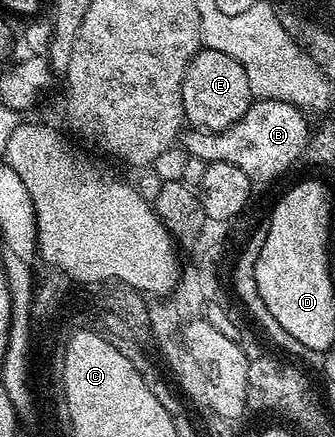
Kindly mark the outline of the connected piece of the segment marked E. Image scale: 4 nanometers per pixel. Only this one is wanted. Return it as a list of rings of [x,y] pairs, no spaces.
[[[208,48],[198,50],[183,80],[183,108],[190,127],[214,132],[225,130],[234,126],[254,101],[251,84],[247,84],[247,72],[243,72],[239,60]]]

